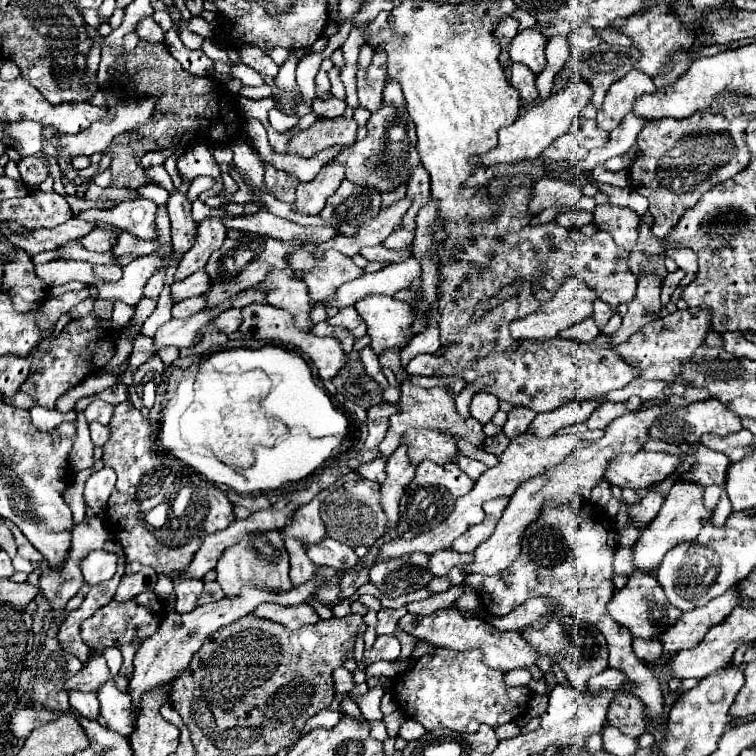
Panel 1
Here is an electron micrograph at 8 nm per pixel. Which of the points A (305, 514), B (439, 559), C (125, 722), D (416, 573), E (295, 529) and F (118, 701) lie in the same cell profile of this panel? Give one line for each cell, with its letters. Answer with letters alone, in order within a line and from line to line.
A E
B
C F
D

